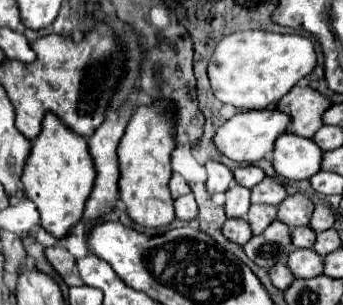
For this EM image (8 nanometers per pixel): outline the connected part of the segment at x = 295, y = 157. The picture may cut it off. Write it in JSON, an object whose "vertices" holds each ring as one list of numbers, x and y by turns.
{"vertices":[[283,133,275,141,275,151,269,159,275,171,291,181,311,179,321,169,323,149,313,139]]}

